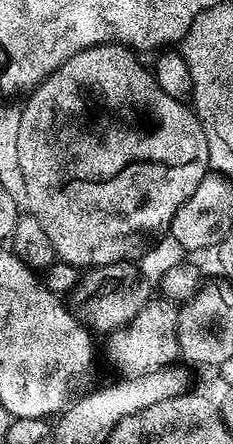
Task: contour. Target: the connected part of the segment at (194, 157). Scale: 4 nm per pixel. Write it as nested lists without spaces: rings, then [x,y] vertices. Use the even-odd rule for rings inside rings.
[[[96,45],[90,49],[81,49],[75,55],[71,55],[67,63],[63,63],[54,73],[50,73],[38,84],[32,90],[34,93],[21,105],[17,146],[19,147],[19,171],[23,171],[24,208],[32,217],[39,219],[43,232],[51,238],[51,247],[55,247],[58,258],[78,267],[110,265],[124,261],[128,257],[139,256],[141,248],[148,241],[155,240],[160,233],[164,234],[168,230],[171,219],[175,219],[175,211],[179,211],[179,207],[183,207],[183,203],[191,199],[195,187],[199,187],[199,183],[211,169],[207,151],[207,135],[203,131],[201,120],[197,118],[196,112],[186,102],[171,99],[171,95],[167,95],[167,91],[159,87],[159,83],[154,79],[147,65],[144,65],[136,56],[140,57],[132,48],[124,45]]]

